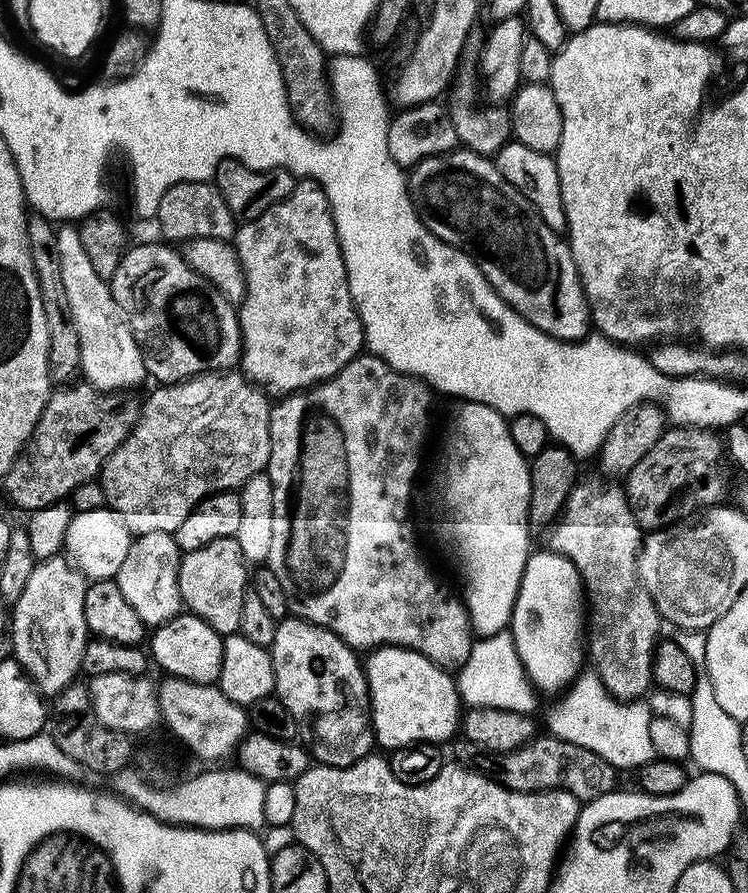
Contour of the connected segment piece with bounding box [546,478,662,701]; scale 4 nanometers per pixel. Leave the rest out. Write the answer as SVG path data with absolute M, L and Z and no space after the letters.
M599 479L577 483L560 519L547 529L546 548L574 562L584 583L586 656L597 678L616 700L638 700L654 684L652 659L662 636L662 617L638 574L642 529L628 505L627 491L619 483Z

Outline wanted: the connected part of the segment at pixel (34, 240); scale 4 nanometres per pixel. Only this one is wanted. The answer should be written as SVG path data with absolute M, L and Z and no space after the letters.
M37 214L29 215L26 226L30 258L38 278L38 290L42 294L42 314L46 314L46 330L50 330L50 350L48 351L48 376L53 383L64 386L71 383L79 373L82 350L78 342L78 330L70 314L70 302L66 299L66 286L62 283L58 238L53 221Z

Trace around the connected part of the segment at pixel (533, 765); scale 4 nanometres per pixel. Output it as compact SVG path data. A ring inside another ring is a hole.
M551 734L537 735L535 740L523 744L518 750L501 753L482 750L482 746L463 738L457 739L452 746L451 759L458 766L476 772L487 780L498 781L503 788L515 792L569 792L581 802L587 802L602 798L618 788L618 769L610 762L592 750Z

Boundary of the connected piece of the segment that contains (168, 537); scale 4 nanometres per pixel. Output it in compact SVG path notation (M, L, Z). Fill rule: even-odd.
M171 532L136 538L130 546L130 554L126 554L126 562L122 562L122 570L118 570L114 577L126 602L134 606L138 618L142 618L142 622L149 629L155 630L181 615L182 605L178 590L178 566L181 555L180 547L176 545L176 537Z

